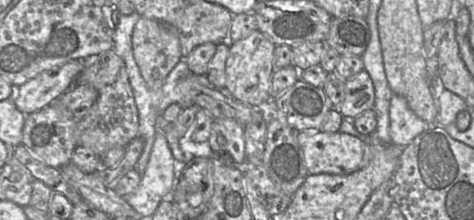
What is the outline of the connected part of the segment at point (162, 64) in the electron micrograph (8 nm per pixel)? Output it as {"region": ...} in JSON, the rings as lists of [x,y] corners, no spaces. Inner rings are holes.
{"region":[[[140,17],[132,33],[136,64],[147,86],[159,89],[182,59],[179,34],[173,26]]]}

